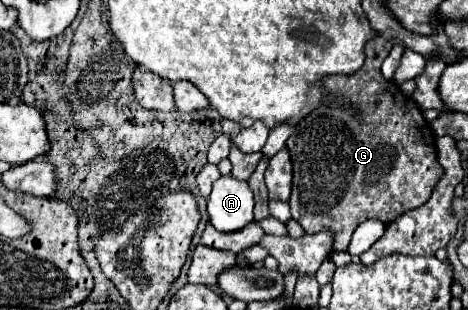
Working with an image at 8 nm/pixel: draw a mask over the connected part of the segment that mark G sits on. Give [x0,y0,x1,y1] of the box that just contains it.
[286,35,442,251]

